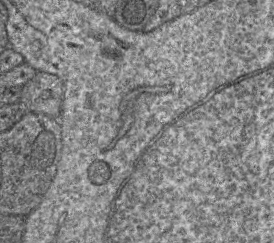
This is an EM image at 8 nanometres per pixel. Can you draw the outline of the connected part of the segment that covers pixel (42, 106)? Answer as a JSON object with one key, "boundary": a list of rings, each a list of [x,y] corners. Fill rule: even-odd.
{"boundary":[[[37,72],[21,87],[19,102],[28,112],[59,118],[64,95],[62,80],[47,72]]]}

